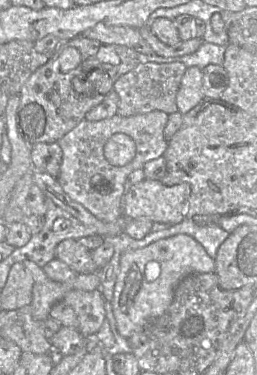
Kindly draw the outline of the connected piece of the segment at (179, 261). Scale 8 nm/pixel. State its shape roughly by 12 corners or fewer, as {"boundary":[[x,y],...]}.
{"boundary":[[186,234],[123,252],[111,301],[118,332],[167,311],[184,277],[215,260]]}

